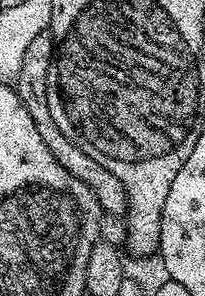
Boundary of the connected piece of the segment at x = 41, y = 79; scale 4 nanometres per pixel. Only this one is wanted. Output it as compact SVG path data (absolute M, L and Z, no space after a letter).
M43 33L32 37L28 49L24 52L24 63L20 65L20 77L16 84L20 101L24 105L24 109L28 109L28 117L32 117L32 121L36 121L40 141L44 141L44 145L48 147L48 153L72 177L76 177L76 181L82 181L92 191L98 199L99 208L107 216L125 216L126 194L122 183L112 177L112 173L108 173L108 169L104 169L104 165L96 165L96 161L92 161L92 157L88 157L88 153L84 153L84 149L72 145L72 141L68 141L68 137L64 137L64 133L60 133L60 129L56 129L56 121L52 121L52 113L48 113L48 69L50 68L50 62L54 60L55 50L56 44L49 34Z

